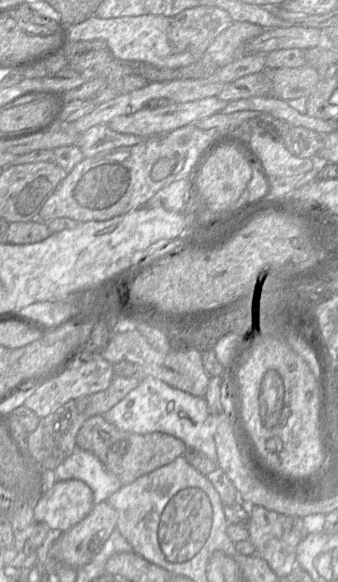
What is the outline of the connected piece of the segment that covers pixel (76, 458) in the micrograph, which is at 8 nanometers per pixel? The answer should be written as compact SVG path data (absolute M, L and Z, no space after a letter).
M77 446L52 473L54 481L77 479L88 485L93 493L93 506L107 501L122 487L118 477L107 471L94 454Z

